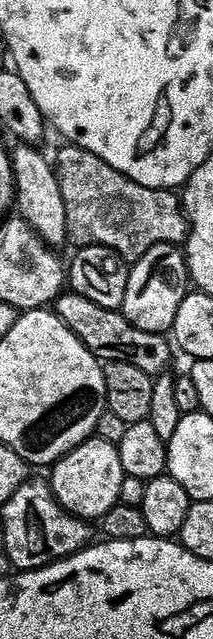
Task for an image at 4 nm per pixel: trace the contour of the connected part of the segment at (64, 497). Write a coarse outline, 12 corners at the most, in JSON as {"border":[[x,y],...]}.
{"border":[[117,444],[65,452],[48,483],[64,510],[101,521],[119,503]]}

